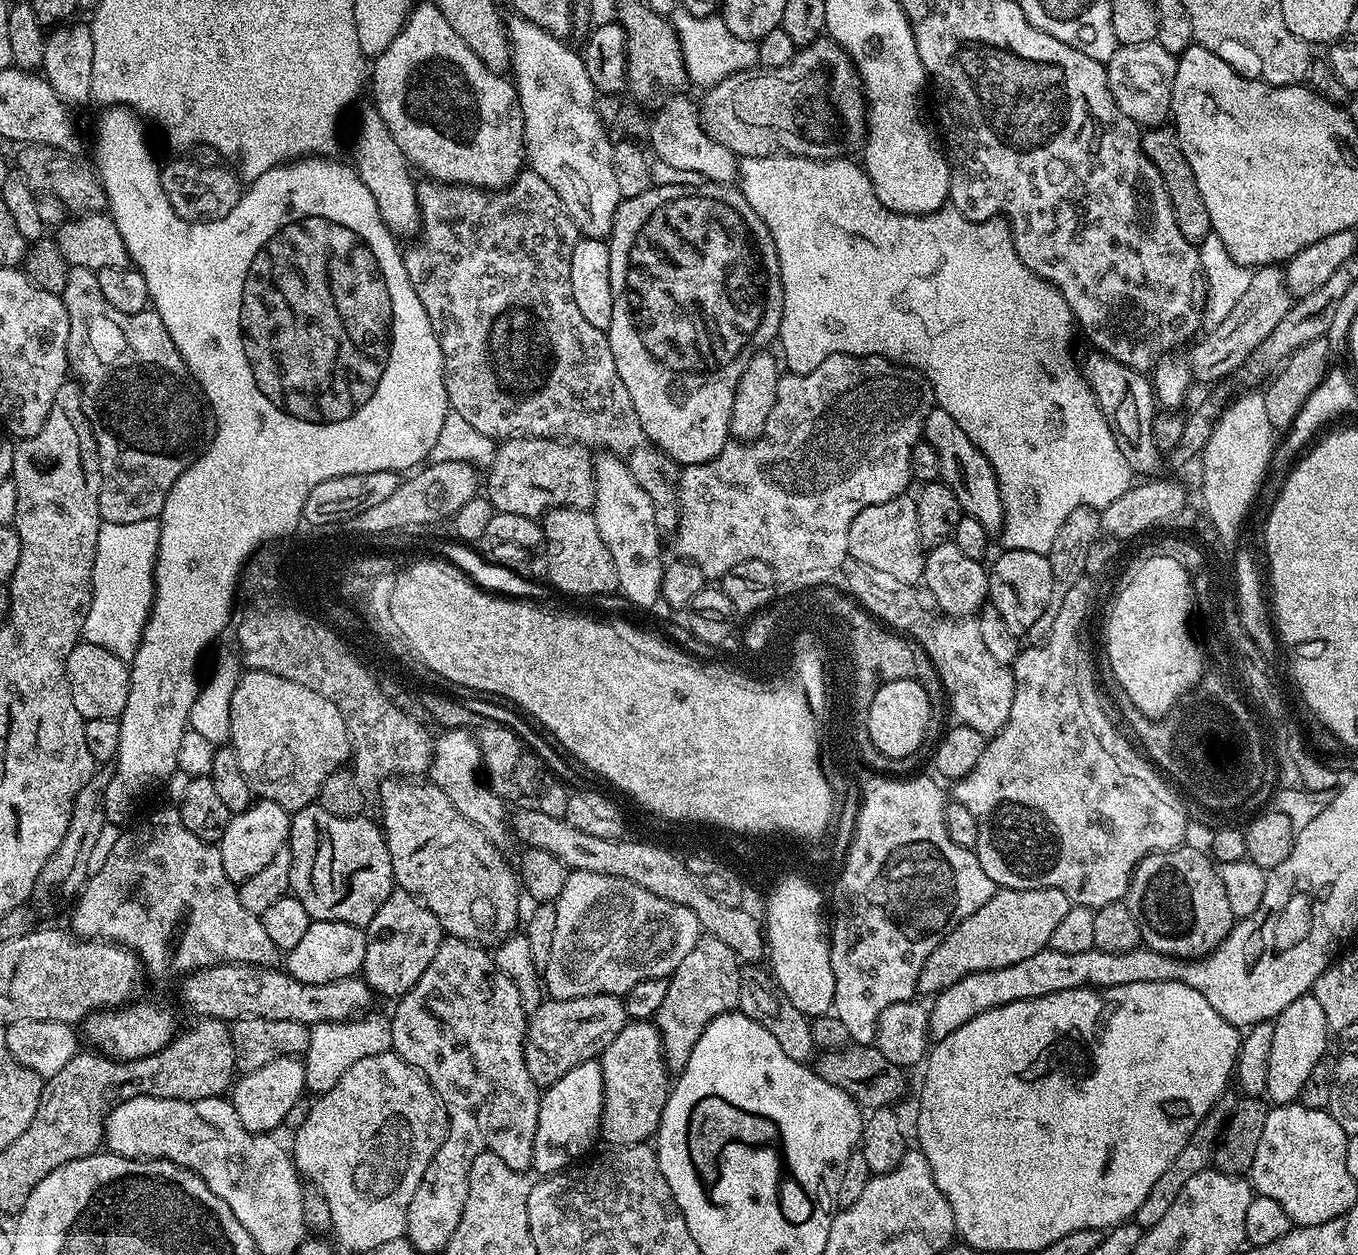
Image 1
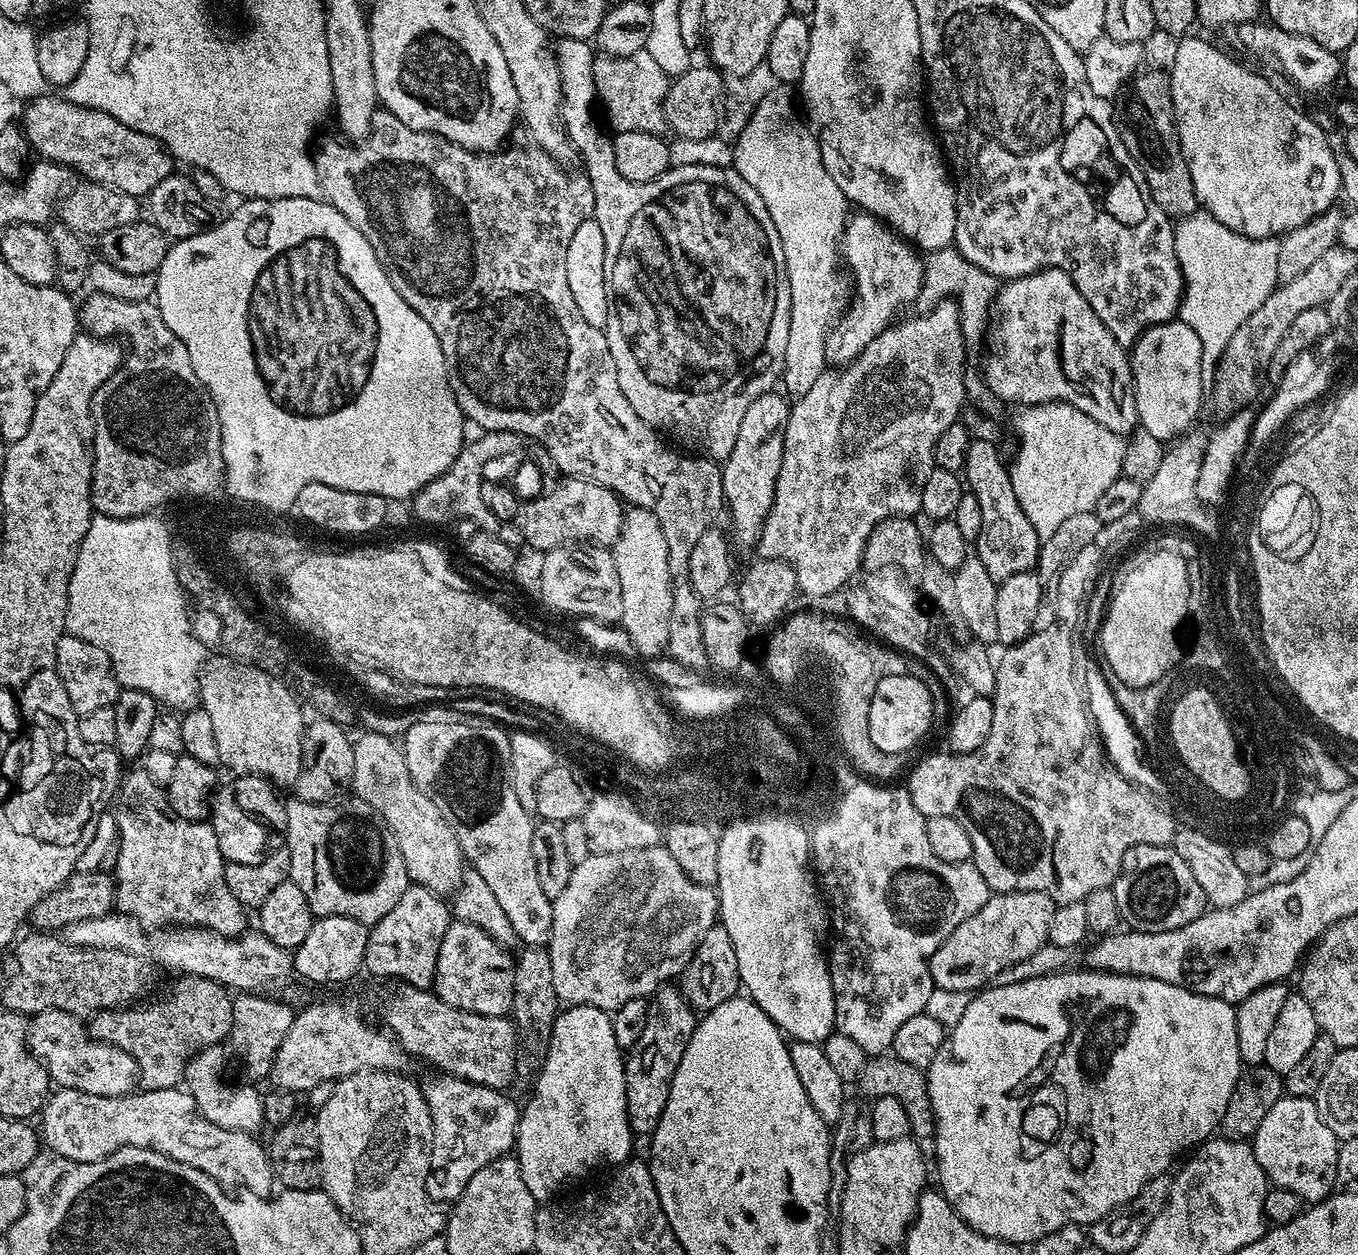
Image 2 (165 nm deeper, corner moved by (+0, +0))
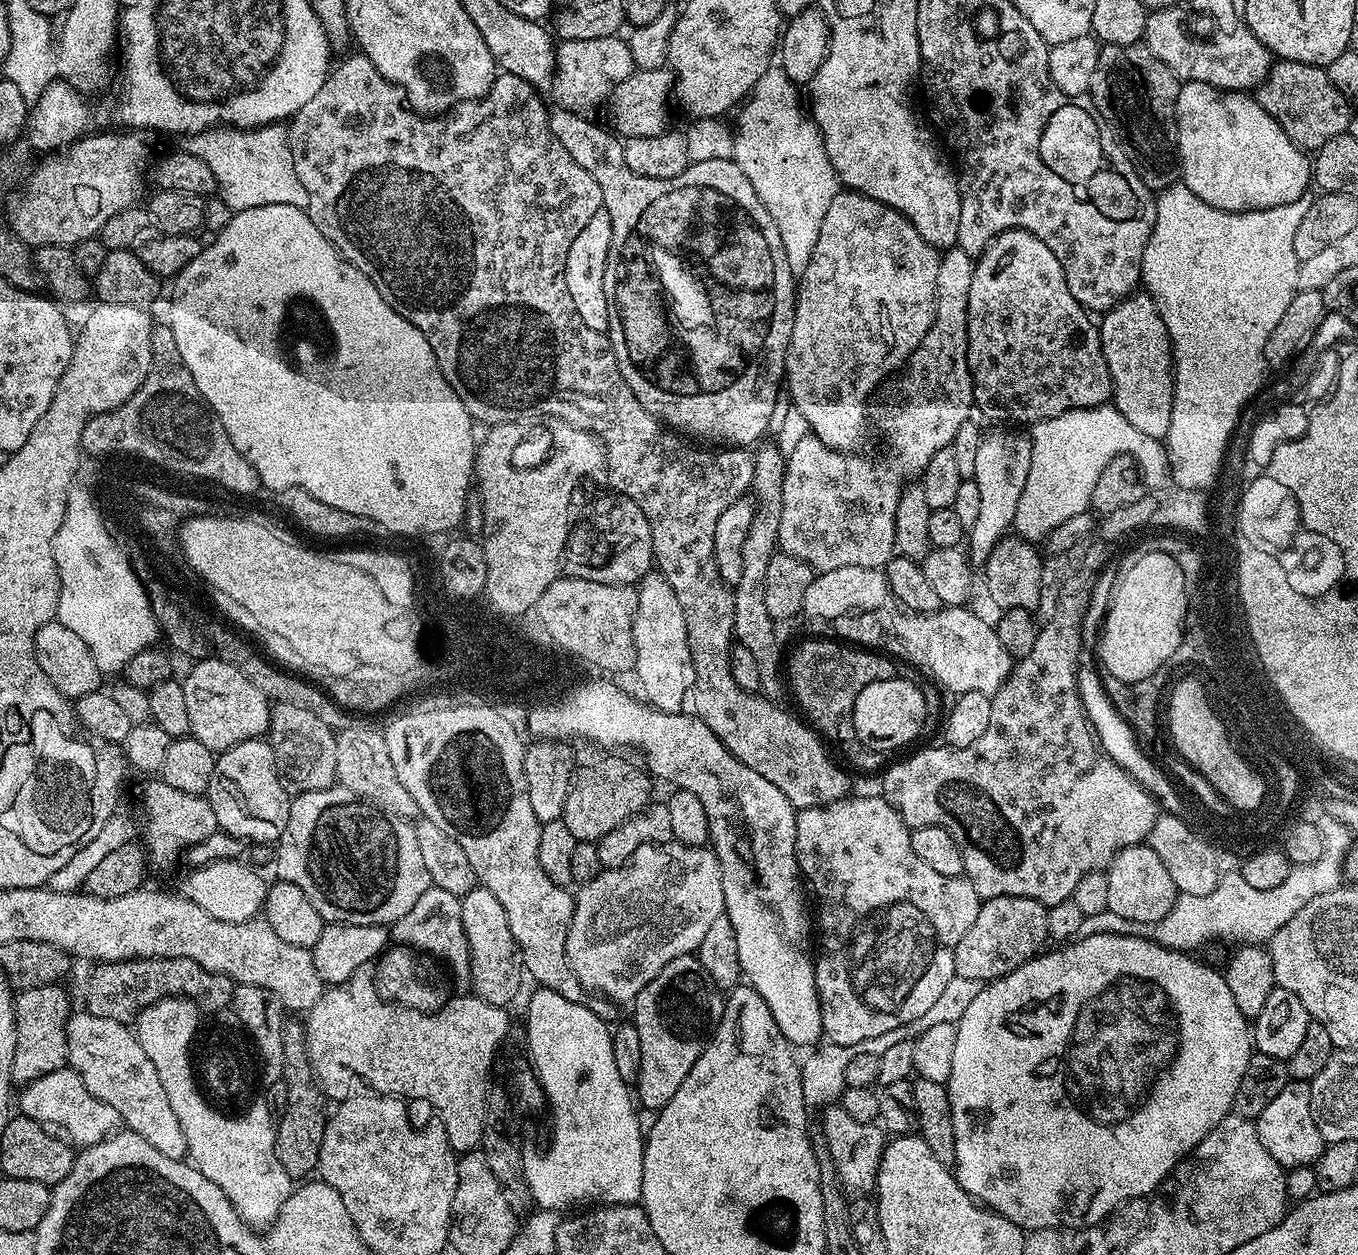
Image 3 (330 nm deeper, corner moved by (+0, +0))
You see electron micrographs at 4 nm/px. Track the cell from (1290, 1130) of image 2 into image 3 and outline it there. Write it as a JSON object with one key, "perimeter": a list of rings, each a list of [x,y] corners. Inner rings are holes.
{"perimeter":[[[1292,1080],[1278,1094],[1278,1098],[1270,1101],[1270,1106],[1262,1110],[1254,1123],[1258,1130],[1258,1138],[1266,1150],[1270,1150],[1270,1158],[1281,1164],[1285,1170],[1289,1168],[1306,1168],[1324,1153],[1325,1140],[1314,1122],[1314,1114],[1310,1106],[1312,1089],[1309,1081]]]}

